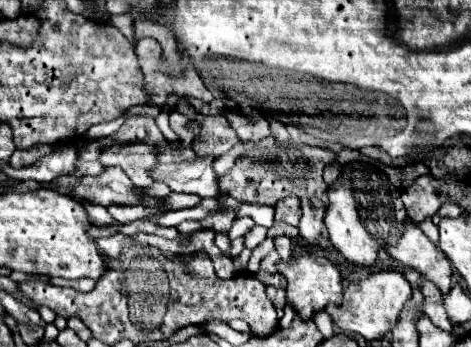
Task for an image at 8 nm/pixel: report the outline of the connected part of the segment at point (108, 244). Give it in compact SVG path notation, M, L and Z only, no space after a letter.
M115 232L115 234L111 234L111 236L95 238L95 244L97 244L97 248L99 248L99 250L105 250L105 252L113 258L113 256L119 256L121 248L123 248L123 246L127 246L127 244L131 244L131 240L129 240L125 234Z

